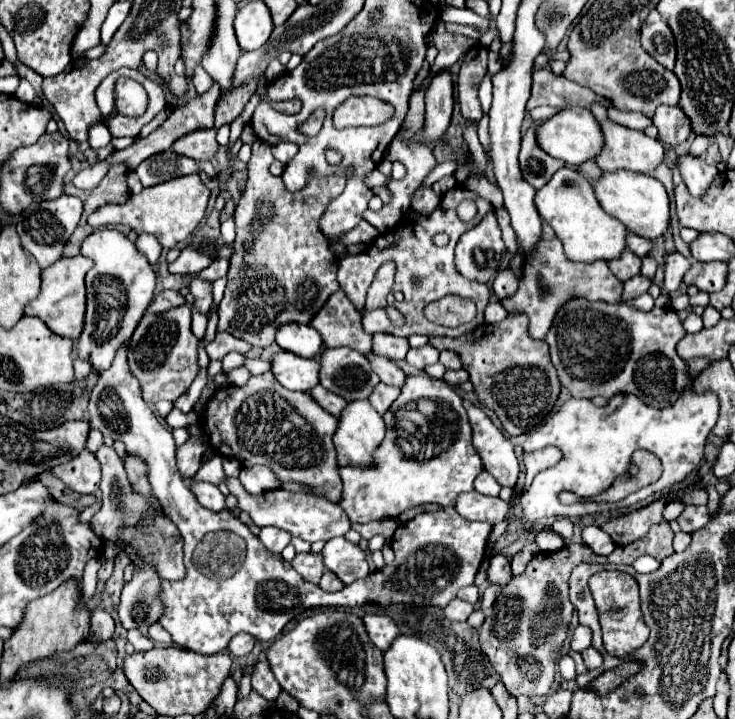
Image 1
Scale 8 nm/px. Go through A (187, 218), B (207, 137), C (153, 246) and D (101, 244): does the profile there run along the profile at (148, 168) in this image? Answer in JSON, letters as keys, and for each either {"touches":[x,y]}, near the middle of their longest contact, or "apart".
{"A":{"touches":[171,178]},"B":{"touches":[184,155]},"C":"apart","D":"apart"}

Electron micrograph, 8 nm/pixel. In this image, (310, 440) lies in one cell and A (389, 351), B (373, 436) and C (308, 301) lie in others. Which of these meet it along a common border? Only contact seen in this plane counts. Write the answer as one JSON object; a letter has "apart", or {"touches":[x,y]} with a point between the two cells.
{"A":"apart","B":{"touches":[334,444]},"C":"apart"}

